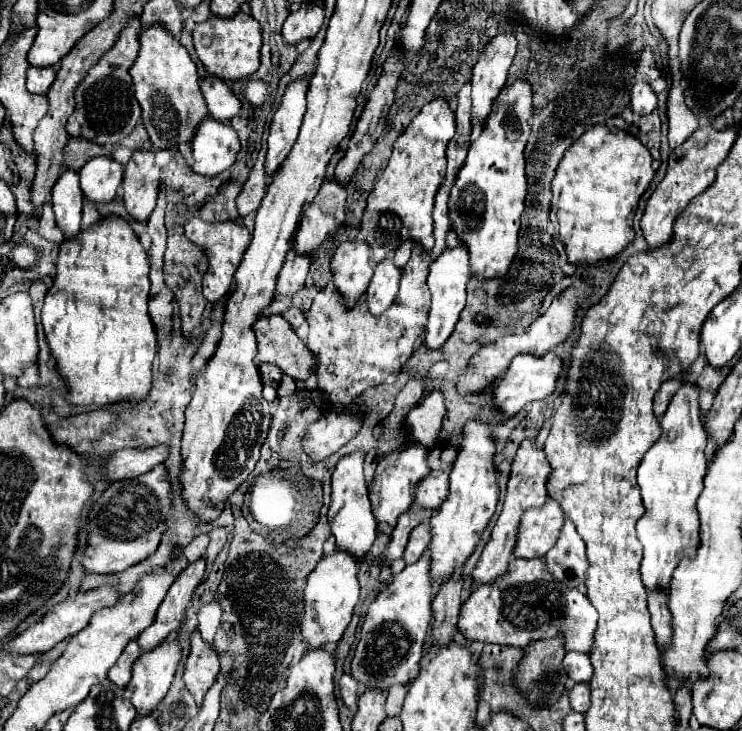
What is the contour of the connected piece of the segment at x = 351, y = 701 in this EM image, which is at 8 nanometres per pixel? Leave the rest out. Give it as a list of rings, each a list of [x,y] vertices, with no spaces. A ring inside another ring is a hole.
[[[349,674],[341,676],[341,680],[339,680],[339,692],[341,692],[343,702],[349,708],[357,706],[357,682],[353,680],[353,676],[349,676]]]

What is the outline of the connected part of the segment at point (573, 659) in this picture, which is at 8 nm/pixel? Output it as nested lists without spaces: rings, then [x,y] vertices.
[[[567,652],[563,658],[563,666],[571,680],[575,682],[589,682],[593,676],[593,666],[589,654],[583,652]]]

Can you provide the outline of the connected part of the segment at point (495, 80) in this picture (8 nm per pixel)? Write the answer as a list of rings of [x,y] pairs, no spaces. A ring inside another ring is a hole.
[[[513,32],[497,34],[479,56],[473,66],[471,86],[473,86],[473,118],[485,120],[491,112],[491,104],[497,98],[499,90],[505,86],[509,66],[513,64],[517,52],[517,38]]]

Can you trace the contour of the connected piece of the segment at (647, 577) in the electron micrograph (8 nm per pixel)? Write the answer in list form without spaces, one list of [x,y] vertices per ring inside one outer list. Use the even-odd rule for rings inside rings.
[[[689,372],[683,374],[685,386],[673,396],[665,416],[661,418],[663,436],[649,448],[643,456],[637,482],[643,496],[645,514],[637,520],[637,534],[639,542],[643,544],[643,560],[641,560],[641,576],[647,592],[651,624],[655,630],[655,640],[659,652],[663,654],[671,640],[671,612],[667,606],[667,594],[671,586],[671,574],[681,558],[693,558],[697,554],[701,536],[699,536],[699,512],[697,512],[697,498],[703,490],[703,476],[707,472],[705,464],[705,444],[707,436],[703,430],[703,422],[699,418],[699,388],[691,380]]]

